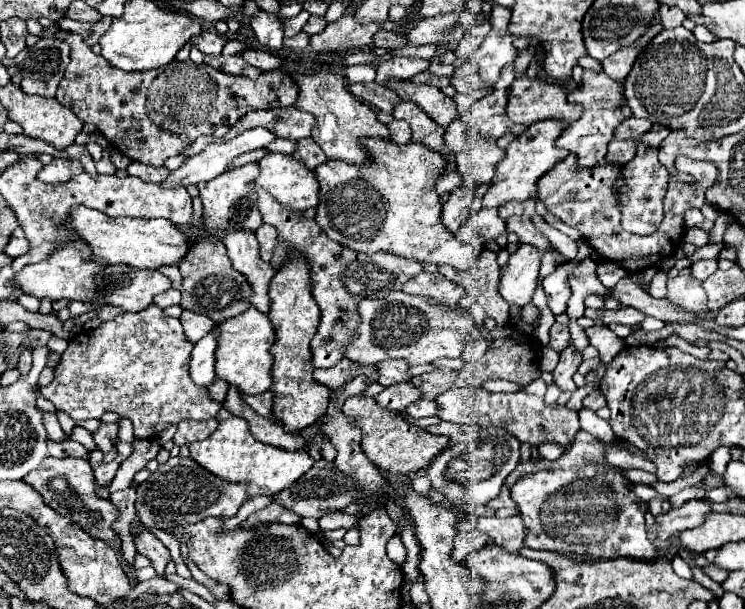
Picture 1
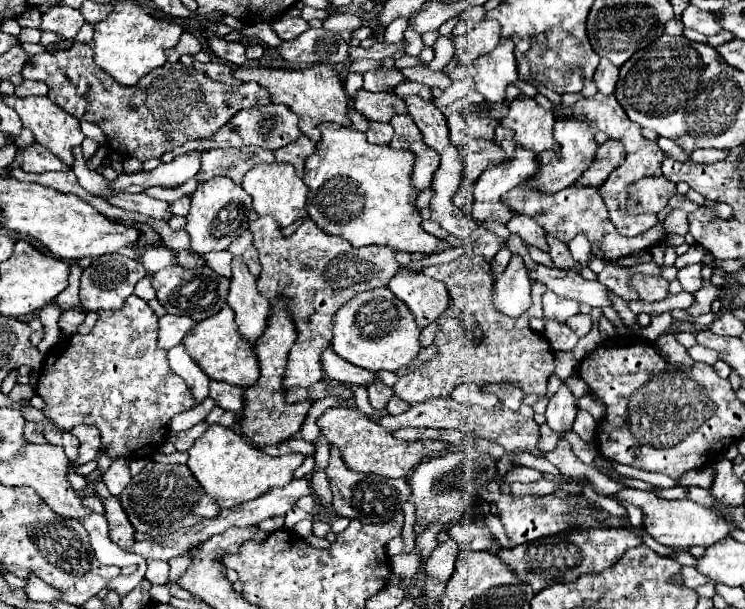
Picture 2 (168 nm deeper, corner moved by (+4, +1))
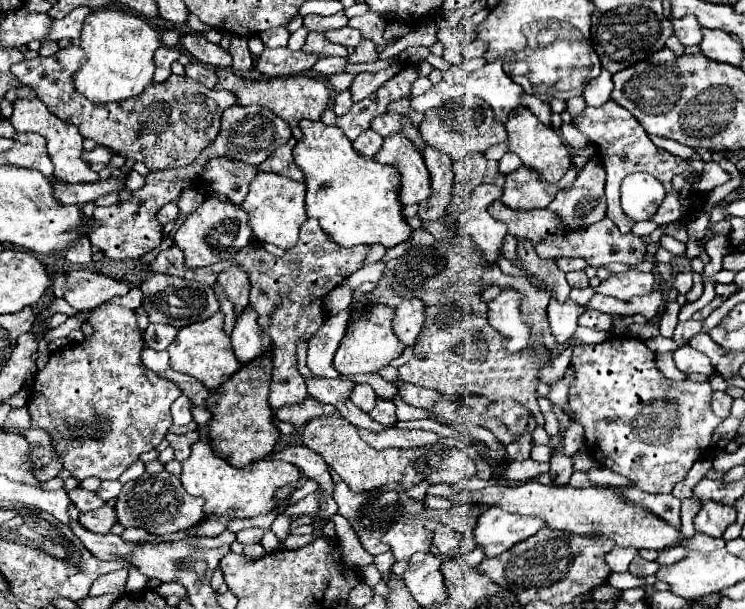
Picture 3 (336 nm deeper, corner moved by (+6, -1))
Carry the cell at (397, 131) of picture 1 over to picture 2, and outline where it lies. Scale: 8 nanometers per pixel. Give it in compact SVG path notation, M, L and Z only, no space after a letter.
M372 122L370 130L366 132L368 140L372 144L390 144L390 140L394 138L394 128L390 124L382 124L382 122Z

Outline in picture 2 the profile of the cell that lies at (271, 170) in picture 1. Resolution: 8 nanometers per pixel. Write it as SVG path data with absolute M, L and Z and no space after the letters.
M272 162L272 164L258 164L254 166L242 180L242 188L252 196L252 206L258 214L270 214L276 218L276 222L284 228L292 224L294 220L306 216L306 196L308 186L302 182L302 178L296 176L294 166L284 162Z

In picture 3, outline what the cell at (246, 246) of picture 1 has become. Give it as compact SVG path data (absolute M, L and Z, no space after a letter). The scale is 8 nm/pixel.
M248 306L236 320L234 332L232 332L232 348L240 364L250 364L252 360L266 354L270 348L268 336L260 334L260 326L256 326L256 312L252 306Z

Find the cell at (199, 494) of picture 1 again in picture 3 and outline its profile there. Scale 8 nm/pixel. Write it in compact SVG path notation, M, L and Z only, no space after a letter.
M162 470L158 474L144 472L140 478L124 484L114 510L118 524L122 524L124 528L136 526L136 528L144 528L150 534L172 534L200 524L204 520L202 504L204 498L194 498L186 494L182 482L176 476Z

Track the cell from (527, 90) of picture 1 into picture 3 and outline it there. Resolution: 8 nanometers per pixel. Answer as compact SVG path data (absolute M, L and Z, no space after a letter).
M516 110L516 114L506 122L506 130L508 130L508 152L514 152L524 166L528 166L540 176L540 180L558 182L572 166L572 154L560 140L558 132L544 126L530 110Z

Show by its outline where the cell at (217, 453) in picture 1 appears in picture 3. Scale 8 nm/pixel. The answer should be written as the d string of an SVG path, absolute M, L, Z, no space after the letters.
M198 440L192 446L190 458L182 464L182 474L180 474L182 486L190 496L202 496L204 498L204 514L206 516L226 516L230 510L234 510L236 518L254 518L258 514L268 514L276 506L276 492L290 482L300 480L300 470L294 464L274 460L274 458L264 458L258 460L242 470L230 466L226 460L218 458L208 440Z

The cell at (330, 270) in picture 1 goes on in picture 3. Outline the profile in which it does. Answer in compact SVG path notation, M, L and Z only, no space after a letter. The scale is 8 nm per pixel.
M308 218L300 228L300 238L294 248L290 248L282 258L270 256L262 244L254 242L248 244L244 250L236 252L232 260L218 262L212 268L200 268L200 270L184 270L182 252L176 250L176 246L170 246L162 250L148 268L152 272L160 274L174 274L184 280L196 280L204 286L212 286L216 276L226 270L230 264L238 264L250 278L250 306L258 314L258 326L264 330L272 340L272 380L270 380L270 396L268 404L278 410L288 404L298 404L306 398L306 386L304 378L296 368L296 342L308 340L312 334L324 324L324 296L342 284L344 278L348 278L352 272L362 268L362 262L368 254L368 246L352 246L344 248L328 238L320 230L320 224L316 224L314 218Z

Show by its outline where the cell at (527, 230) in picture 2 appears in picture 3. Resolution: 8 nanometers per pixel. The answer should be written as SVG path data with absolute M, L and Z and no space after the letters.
M518 242L517 263L524 272L536 278L558 302L566 302L570 298L572 286L566 282L564 272L556 266L556 260L544 260L536 256L536 250L532 250L528 242Z

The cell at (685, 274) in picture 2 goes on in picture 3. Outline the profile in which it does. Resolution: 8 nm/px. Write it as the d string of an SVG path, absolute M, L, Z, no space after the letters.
M680 272L680 274L676 274L674 280L672 280L672 286L680 294L686 294L692 288L692 272Z

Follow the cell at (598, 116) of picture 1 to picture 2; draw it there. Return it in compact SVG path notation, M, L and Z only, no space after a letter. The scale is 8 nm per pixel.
M576 116L556 118L554 134L556 134L556 140L560 144L560 150L538 154L540 172L536 172L536 176L532 176L532 180L528 180L526 184L530 184L532 188L542 188L546 192L558 192L558 190L564 190L564 188L572 186L586 172L586 168L592 166L592 162L596 158L596 152L598 152L598 146L600 146L594 140L596 132L598 132L596 124L588 122L584 118L576 118Z

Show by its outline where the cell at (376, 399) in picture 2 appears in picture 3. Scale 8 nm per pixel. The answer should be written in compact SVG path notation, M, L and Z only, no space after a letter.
M356 384L350 392L350 400L364 412L372 410L372 406L376 404L376 394L368 384Z

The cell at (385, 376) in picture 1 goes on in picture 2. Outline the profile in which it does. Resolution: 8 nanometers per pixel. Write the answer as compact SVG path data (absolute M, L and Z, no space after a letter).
M328 348L322 354L322 366L324 366L324 372L328 374L326 378L338 380L338 382L358 384L358 386L368 388L372 382L378 380L378 372L372 372L372 370L366 370L366 368L360 368L360 366L346 362L336 352L332 352L332 348Z

